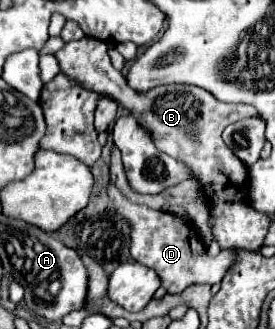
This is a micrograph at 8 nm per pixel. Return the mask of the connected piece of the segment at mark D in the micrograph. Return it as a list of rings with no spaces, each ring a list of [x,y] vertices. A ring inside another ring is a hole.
[[[110,182],[108,192],[112,202],[118,208],[118,214],[130,220],[130,228],[132,228],[130,254],[134,256],[136,262],[148,268],[154,268],[158,272],[162,286],[168,290],[168,294],[180,294],[186,290],[186,286],[192,286],[192,284],[216,284],[230,270],[230,266],[234,266],[236,262],[234,250],[228,250],[216,258],[210,258],[192,224],[180,222],[166,212],[154,212],[146,206],[132,204],[128,198],[122,196],[122,192],[114,186],[114,182]]]

